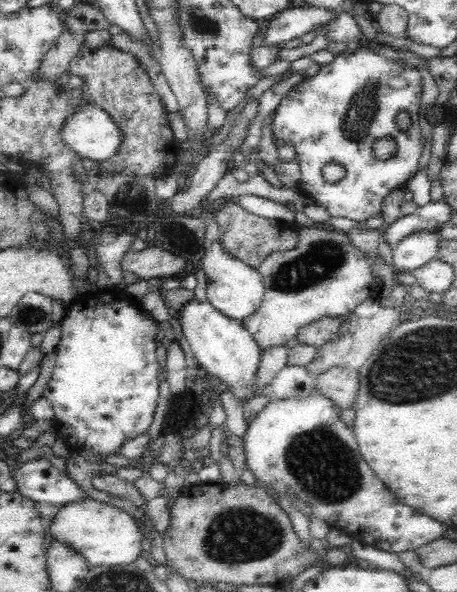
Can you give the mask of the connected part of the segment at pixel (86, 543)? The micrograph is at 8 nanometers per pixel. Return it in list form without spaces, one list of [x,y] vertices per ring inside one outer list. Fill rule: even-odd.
[[[89,496],[59,506],[53,516],[49,526],[52,540],[69,545],[71,549],[83,555],[90,567],[121,564],[131,567],[140,550],[146,546],[144,534],[139,531],[140,528],[129,513]]]

